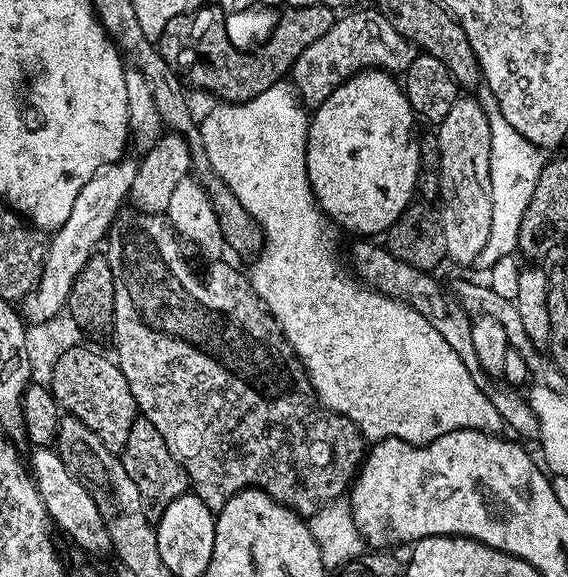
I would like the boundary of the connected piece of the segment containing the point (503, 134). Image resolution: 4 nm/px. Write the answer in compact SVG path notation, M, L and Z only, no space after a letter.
M483 86L478 92L479 105L489 118L489 182L493 198L493 222L489 226L489 238L481 254L477 254L474 267L491 270L497 262L518 249L517 230L521 230L521 218L525 218L529 198L533 198L535 184L545 163L545 152L529 142L525 134L517 134L517 130L513 130L513 125L505 119L505 114L501 114L501 106L497 106L497 98L493 98L489 89Z

